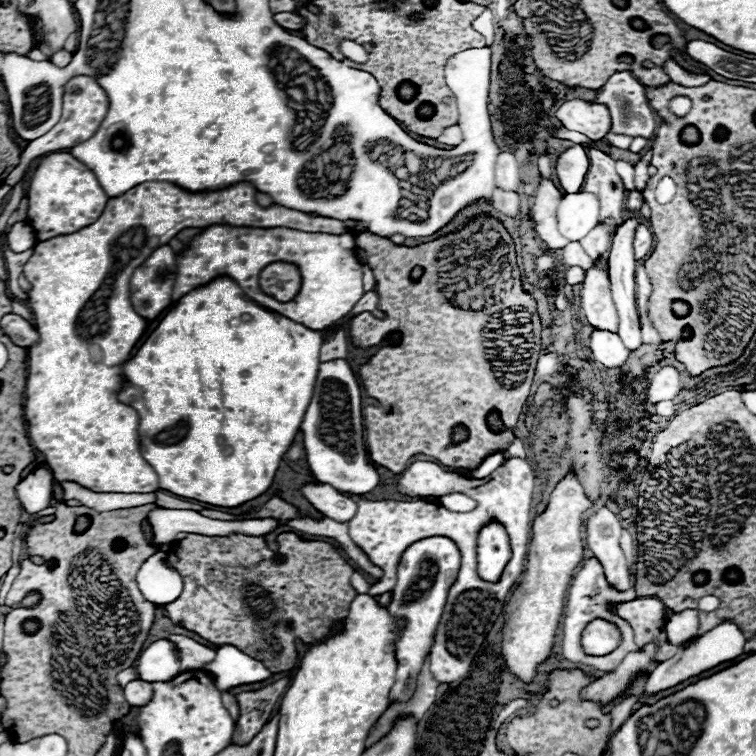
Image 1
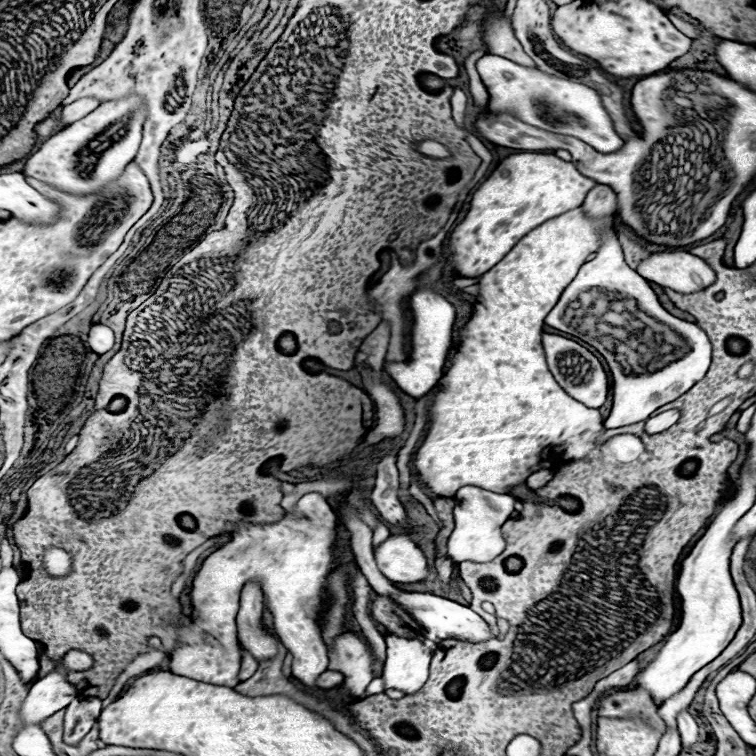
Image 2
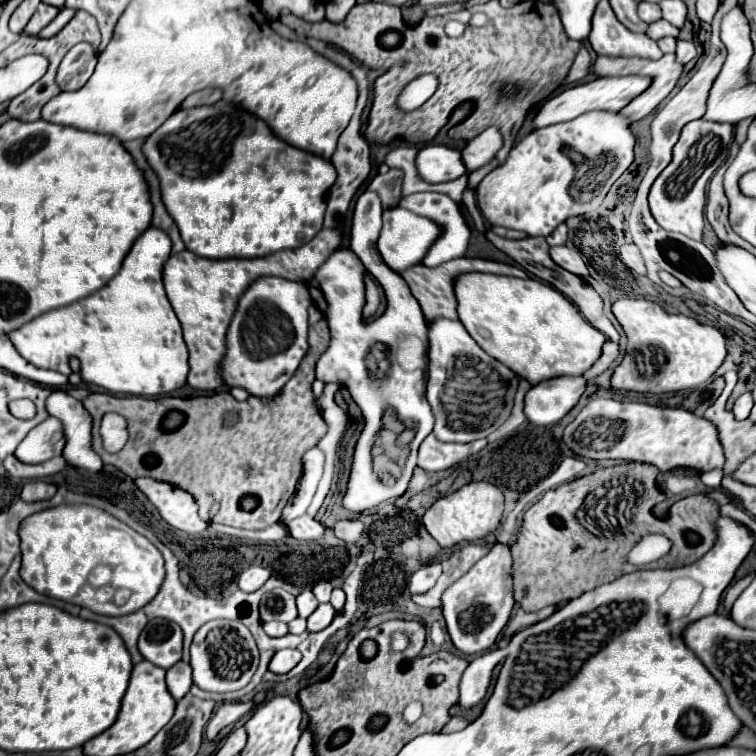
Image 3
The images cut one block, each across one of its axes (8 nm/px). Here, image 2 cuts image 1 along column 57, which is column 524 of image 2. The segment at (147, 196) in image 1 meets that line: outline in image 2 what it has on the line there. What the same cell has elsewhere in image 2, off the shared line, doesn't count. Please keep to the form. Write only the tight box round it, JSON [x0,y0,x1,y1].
[414,208,604,496]

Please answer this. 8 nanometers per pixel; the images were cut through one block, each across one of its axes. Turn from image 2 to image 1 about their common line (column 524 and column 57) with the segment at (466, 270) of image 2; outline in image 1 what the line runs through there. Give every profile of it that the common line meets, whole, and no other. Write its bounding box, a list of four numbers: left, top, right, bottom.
[26,152,108,240]

